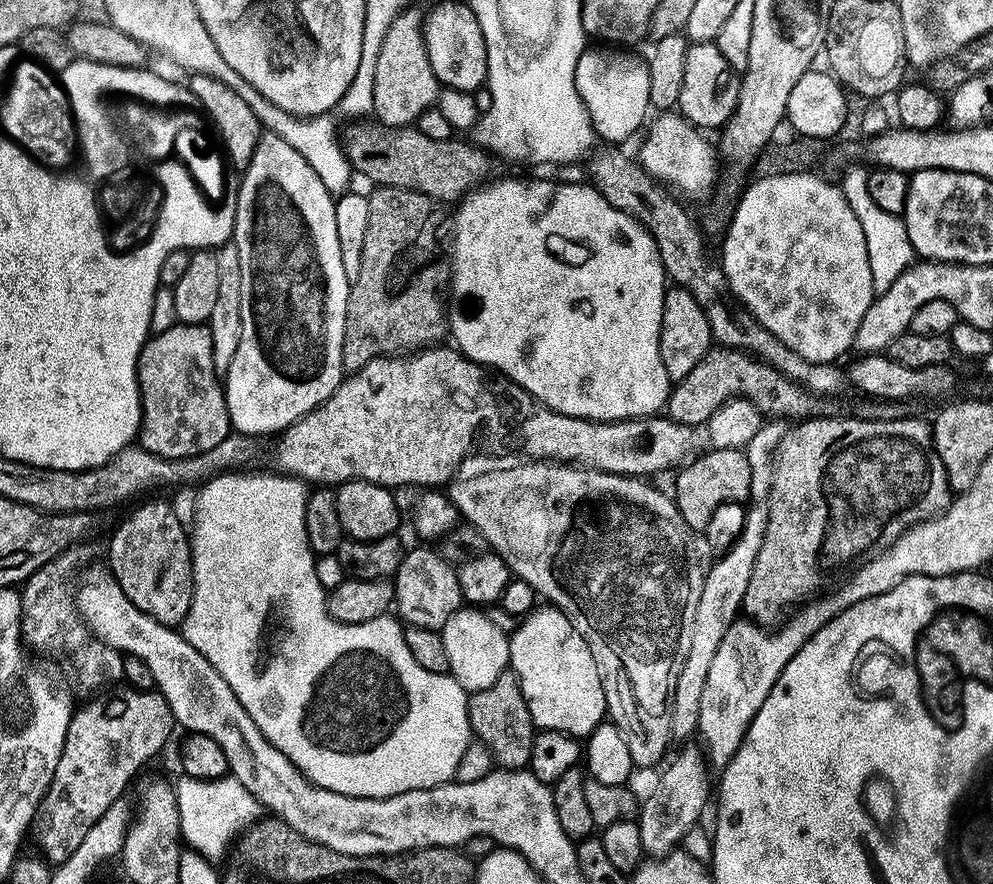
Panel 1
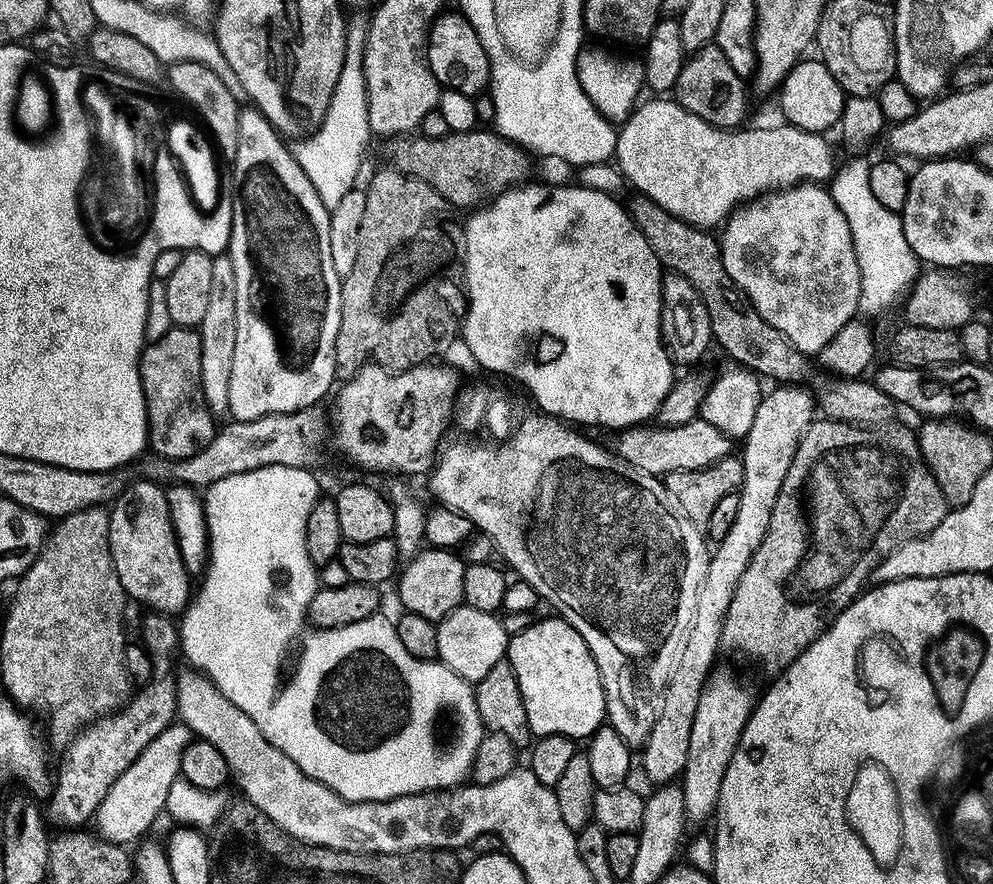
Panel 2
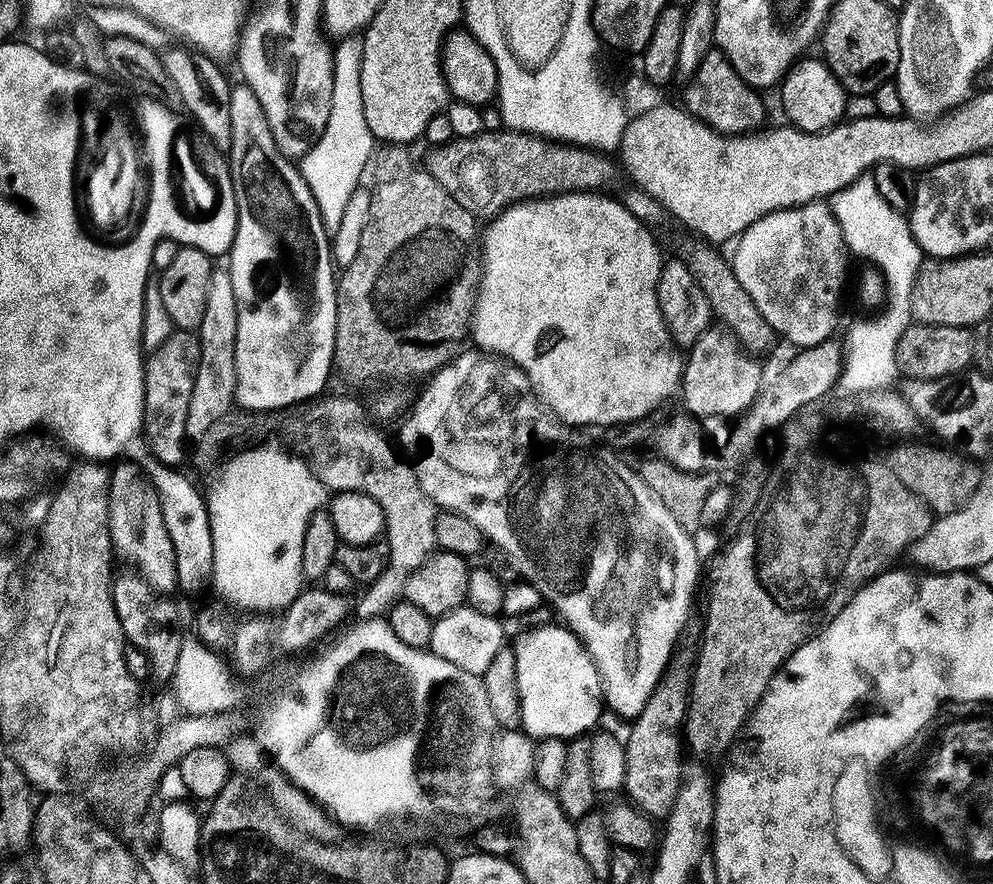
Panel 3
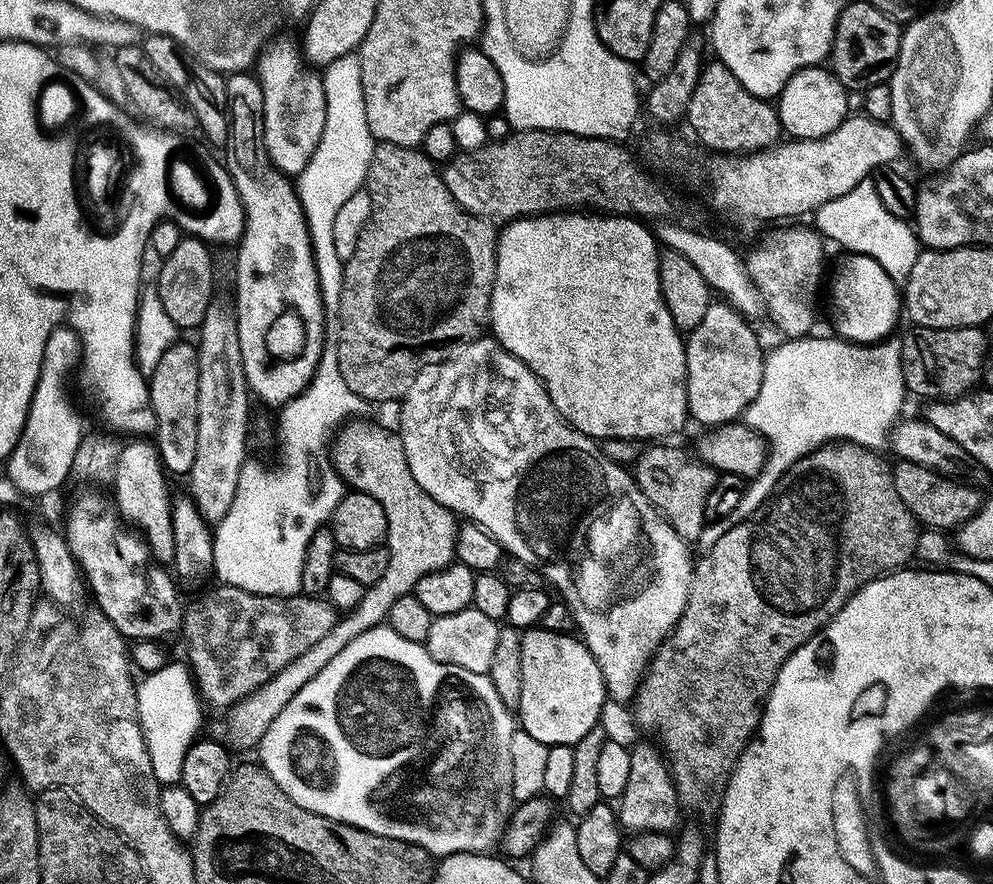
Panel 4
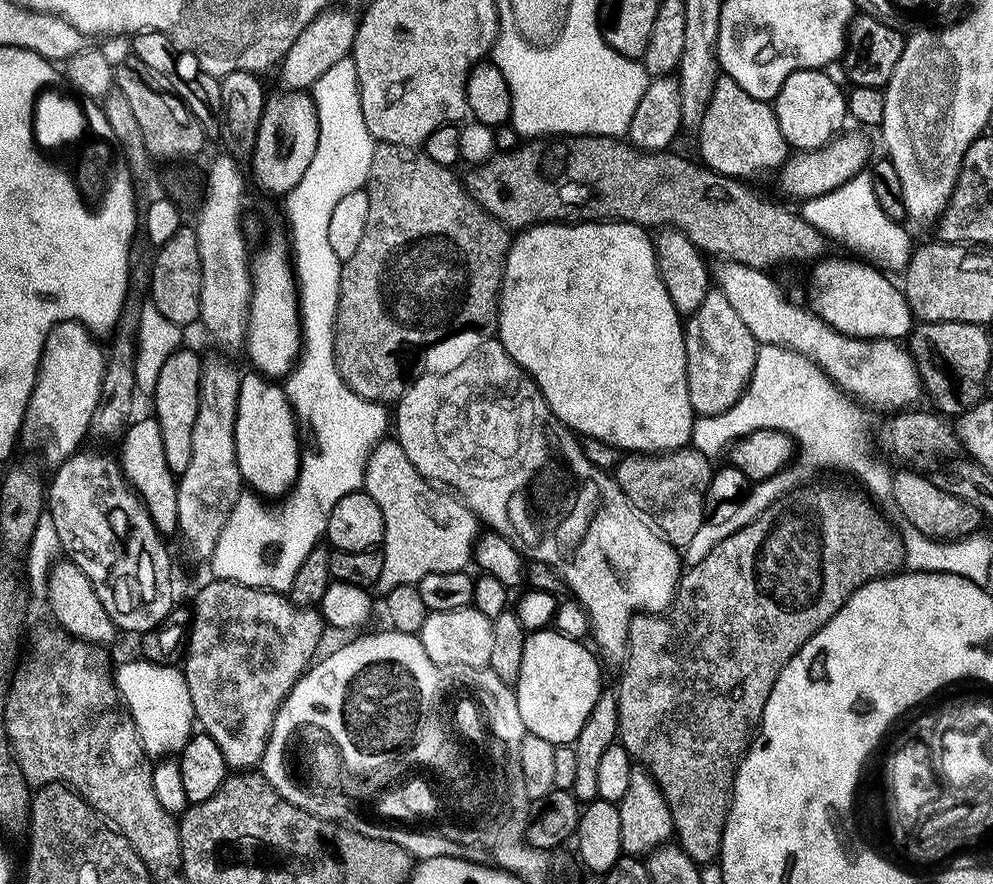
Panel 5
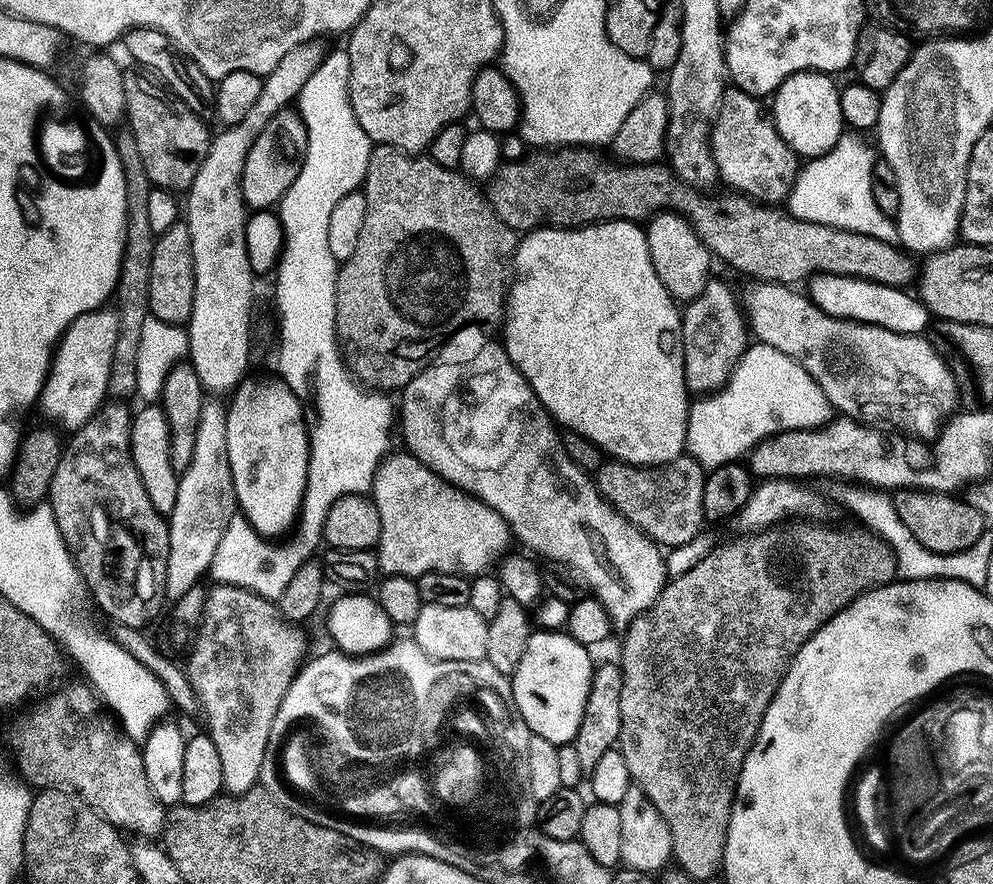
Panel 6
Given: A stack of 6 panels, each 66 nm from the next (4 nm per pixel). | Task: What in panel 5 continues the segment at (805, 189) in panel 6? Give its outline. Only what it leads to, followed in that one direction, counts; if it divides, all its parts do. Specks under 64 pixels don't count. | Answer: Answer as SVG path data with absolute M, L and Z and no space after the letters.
M857 174L828 195L803 201L802 215L806 222L810 222L810 226L817 228L829 241L837 240L850 248L873 252L878 259L884 260L885 269L903 270L910 262L914 240L908 237L903 223L892 221L879 208L867 175Z

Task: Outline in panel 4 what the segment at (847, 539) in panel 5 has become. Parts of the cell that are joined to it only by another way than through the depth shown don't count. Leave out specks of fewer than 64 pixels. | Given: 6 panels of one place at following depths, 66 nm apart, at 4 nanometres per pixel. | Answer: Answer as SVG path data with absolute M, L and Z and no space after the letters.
M831 442L822 445L818 449L814 449L808 456L803 457L800 461L794 462L790 466L788 472L778 482L775 492L769 497L767 501L751 517L747 519L745 523L740 523L734 526L732 529L727 530L726 534L722 535L722 538L718 542L714 543L714 546L710 546L704 553L704 557L695 561L692 569L692 577L690 578L690 586L688 587L688 597L686 598L686 606L682 610L680 615L680 621L672 627L672 635L667 636L663 642L660 643L660 648L654 653L651 660L648 661L648 671L644 673L644 679L641 680L639 688L636 689L636 695L631 701L630 707L632 707L632 716L636 719L636 724L645 732L648 737L651 738L658 745L659 751L666 757L666 763L668 771L672 774L672 781L676 787L676 793L682 798L688 798L692 796L692 800L697 804L698 807L704 808L708 803L715 801L717 797L723 793L725 786L730 782L733 770L736 769L736 763L738 758L744 752L744 747L748 744L749 740L752 739L756 734L756 729L760 727L760 716L764 712L764 704L768 701L768 695L770 690L774 686L774 682L778 678L778 670L782 670L782 666L788 661L791 656L801 648L806 642L810 642L810 638L814 638L814 634L818 634L828 625L831 620L837 616L842 610L842 606L846 606L846 602L850 602L850 598L854 593L858 591L862 586L866 586L871 580L876 580L879 576L887 576L889 572L897 571L909 563L910 558L913 559L917 555L917 537L918 537L918 521L916 517L912 516L910 510L906 506L906 502L898 496L898 490L894 488L894 478L892 477L892 468L890 464L887 464L883 460L883 455L877 454L868 448L863 448L862 445L847 443L847 442Z

